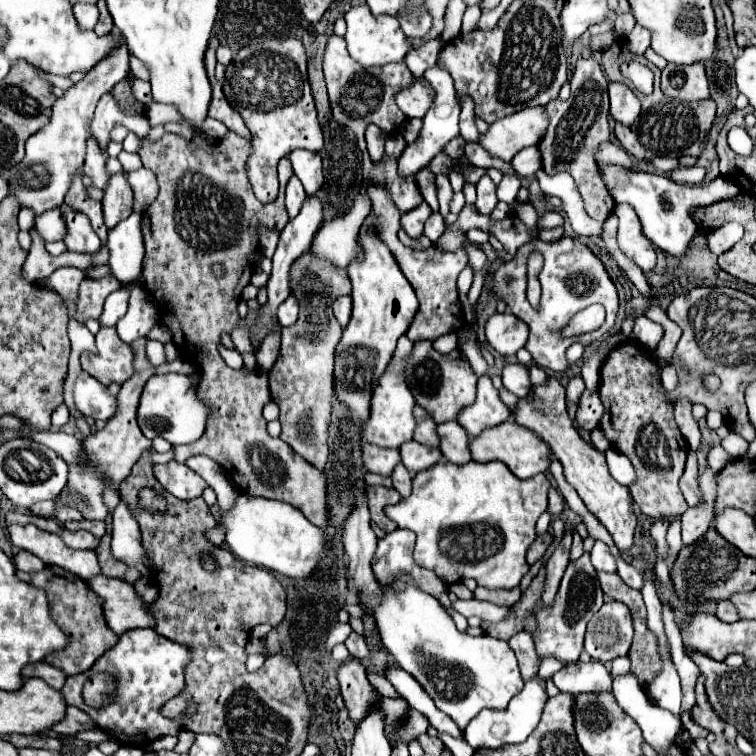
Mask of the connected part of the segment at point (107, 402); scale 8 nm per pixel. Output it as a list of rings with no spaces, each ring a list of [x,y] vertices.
[[[80,373],[74,385],[74,401],[82,415],[90,415],[94,419],[108,421],[116,413],[116,397],[108,393],[108,387],[90,377],[88,373]]]

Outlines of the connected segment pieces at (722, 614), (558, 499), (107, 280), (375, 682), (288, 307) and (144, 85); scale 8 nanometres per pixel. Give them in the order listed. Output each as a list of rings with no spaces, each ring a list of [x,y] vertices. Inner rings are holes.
[[[720,601],[718,607],[716,607],[716,617],[726,621],[726,623],[732,623],[732,621],[738,621],[740,615],[736,613],[736,607],[730,603],[730,601]]]
[[[556,487],[550,489],[548,499],[550,499],[550,501],[548,501],[548,513],[552,515],[552,519],[558,519],[560,513],[562,513],[562,509],[564,509],[564,499],[562,499],[562,495],[558,493]]]
[[[106,275],[102,279],[83,279],[78,289],[75,319],[85,323],[88,319],[99,319],[106,297],[120,289],[120,281],[114,275]]]
[[[368,671],[366,673],[368,675],[368,681],[370,681],[370,685],[380,693],[380,695],[390,695],[390,697],[400,697],[398,695],[398,691],[388,683],[388,679],[386,677],[382,677],[382,675],[376,675],[376,673],[372,673],[372,671]]]
[[[294,293],[288,295],[288,299],[278,307],[278,323],[288,327],[288,325],[294,325],[296,319],[298,319],[298,311],[300,311],[300,305],[298,305],[298,297]]]
[[[136,79],[134,85],[132,85],[132,89],[134,89],[136,99],[140,99],[142,103],[152,103],[152,101],[154,101],[154,99],[152,99],[152,93],[150,93],[150,83],[148,83],[148,81]]]

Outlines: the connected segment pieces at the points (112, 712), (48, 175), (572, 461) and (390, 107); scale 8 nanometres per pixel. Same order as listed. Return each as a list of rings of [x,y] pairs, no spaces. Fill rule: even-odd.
[[[132,629],[126,631],[120,641],[108,649],[94,665],[90,671],[80,673],[80,675],[72,675],[66,679],[66,685],[62,687],[62,693],[66,697],[68,705],[74,705],[82,711],[86,711],[100,729],[104,729],[110,737],[122,741],[128,747],[145,748],[149,741],[154,741],[158,737],[164,735],[178,735],[180,729],[184,727],[184,719],[190,717],[192,713],[196,713],[196,703],[188,703],[186,711],[178,717],[178,719],[164,719],[160,715],[160,707],[180,695],[186,687],[184,683],[184,669],[190,665],[192,657],[190,657],[190,649],[182,643],[170,641],[162,635],[158,635],[154,629]],[[94,673],[114,673],[118,677],[118,695],[114,705],[106,705],[100,709],[88,707],[82,701],[82,685],[84,681],[94,675]]]
[[[120,47],[112,53],[112,57],[104,59],[98,67],[88,71],[84,79],[74,83],[70,89],[64,91],[62,97],[54,101],[48,125],[36,131],[26,141],[26,157],[22,159],[22,163],[18,163],[6,173],[10,191],[18,197],[20,205],[32,207],[36,213],[44,213],[64,203],[64,195],[72,185],[72,177],[84,165],[86,141],[90,137],[90,123],[92,123],[92,113],[96,109],[96,101],[100,101],[104,93],[108,93],[118,81],[122,81],[128,69],[130,69],[128,51]]]
[[[550,375],[548,385],[534,387],[526,397],[518,399],[512,415],[514,415],[514,421],[518,425],[524,425],[524,427],[532,429],[534,433],[538,433],[550,445],[552,453],[556,455],[556,459],[564,467],[564,475],[566,475],[568,483],[576,489],[576,493],[580,495],[580,499],[588,507],[588,511],[592,515],[596,515],[600,519],[600,523],[608,529],[608,533],[612,535],[616,547],[620,551],[630,549],[636,525],[638,525],[638,513],[634,509],[630,489],[612,479],[612,475],[608,471],[604,451],[596,451],[590,443],[586,443],[580,437],[578,429],[574,427],[572,419],[566,413],[564,387],[560,385],[560,381]]]
[[[332,35],[328,39],[326,53],[324,53],[324,77],[326,77],[326,85],[328,85],[334,119],[340,125],[344,125],[346,129],[354,131],[360,151],[366,149],[364,131],[370,123],[378,125],[386,133],[394,133],[396,127],[400,127],[406,121],[404,113],[398,109],[398,105],[394,101],[394,95],[398,91],[410,87],[414,81],[412,73],[408,71],[408,67],[404,63],[392,63],[392,65],[384,65],[384,67],[364,69],[360,63],[356,63],[350,57],[344,37]]]

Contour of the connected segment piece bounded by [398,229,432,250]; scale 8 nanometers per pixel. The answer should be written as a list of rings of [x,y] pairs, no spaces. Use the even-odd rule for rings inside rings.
[[[402,229],[398,231],[398,239],[400,239],[400,241],[402,241],[406,247],[412,247],[412,249],[416,250],[426,250],[432,245],[432,242],[429,239],[426,239],[424,235],[422,235],[420,239],[410,239],[410,237],[408,237],[406,232],[402,231]]]

